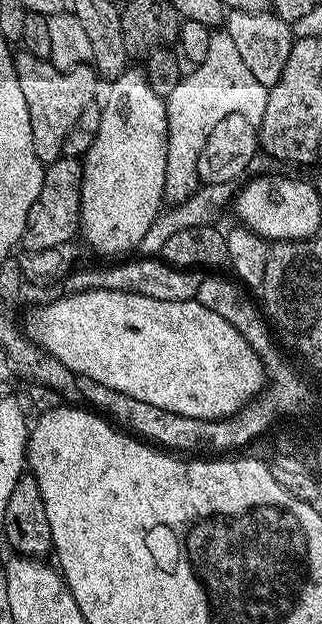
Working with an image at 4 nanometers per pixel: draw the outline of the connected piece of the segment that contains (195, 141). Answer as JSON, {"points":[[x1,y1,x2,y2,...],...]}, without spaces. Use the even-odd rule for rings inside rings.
{"points":[[215,32,209,40,208,54,194,67,192,74,184,73,173,92,165,98,167,103,167,163,165,164,164,199,168,203,186,200,201,183,197,176,197,156,205,148,205,140,225,116,240,109,239,102,262,103,265,88,253,80,253,72,245,68,237,48,226,32]]}

